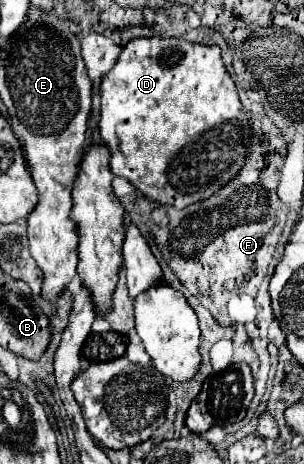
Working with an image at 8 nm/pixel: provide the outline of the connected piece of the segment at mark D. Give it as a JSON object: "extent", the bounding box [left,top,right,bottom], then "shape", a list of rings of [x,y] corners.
{"extent":[99,37,250,209],"shape":[[[136,37],[126,43],[114,69],[100,83],[99,134],[104,125],[116,127],[118,151],[111,156],[110,171],[128,179],[138,191],[158,203],[184,209],[194,201],[214,195],[222,185],[236,177],[244,163],[250,125],[238,99],[232,77],[228,75],[218,45],[194,45],[184,39]]]}

